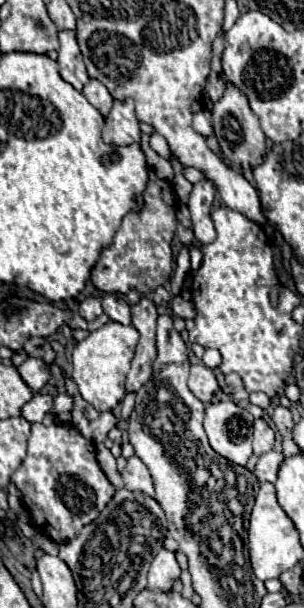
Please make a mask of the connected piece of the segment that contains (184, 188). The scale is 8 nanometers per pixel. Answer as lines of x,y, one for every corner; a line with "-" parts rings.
175,157
171,159
171,163
173,163
175,171
177,171
177,175
175,175
175,179
173,179
173,189
175,189
177,197
179,197
179,201
181,201
181,203
187,203
187,197
189,197
189,193
191,193
193,185
183,177
183,169
181,169
181,165
177,163
177,159
175,159

